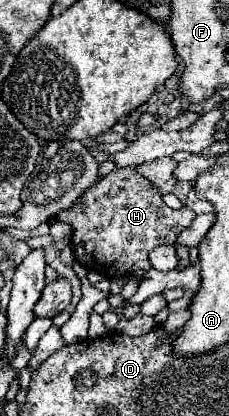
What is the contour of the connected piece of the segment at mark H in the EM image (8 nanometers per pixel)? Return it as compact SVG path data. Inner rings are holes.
M125 168L125 170L113 170L109 172L99 184L95 184L91 190L85 192L85 204L81 208L69 208L59 214L61 222L69 222L73 226L73 252L75 260L83 264L87 270L97 270L105 278L119 278L119 276L131 276L135 270L151 270L149 264L149 252L155 246L161 244L173 244L177 234L185 230L193 222L195 214L189 208L173 210L165 206L161 200L159 190L143 176L137 174L135 168Z

